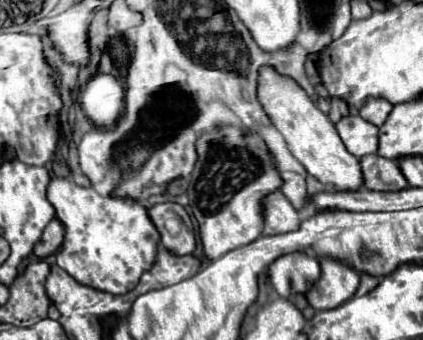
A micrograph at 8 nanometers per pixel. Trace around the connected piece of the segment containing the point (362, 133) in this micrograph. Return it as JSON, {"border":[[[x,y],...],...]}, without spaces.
{"border":[[[346,115],[336,123],[336,129],[354,157],[378,151],[378,127],[364,121],[360,115]]]}

